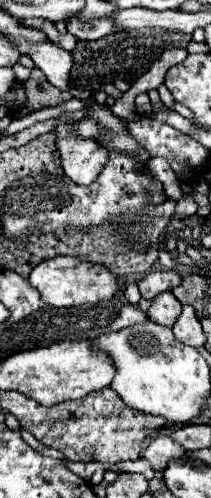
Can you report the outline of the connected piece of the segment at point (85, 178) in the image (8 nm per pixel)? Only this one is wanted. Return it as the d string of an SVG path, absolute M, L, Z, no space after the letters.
M60 121L56 127L56 147L62 157L64 173L76 185L90 185L108 161L108 151L92 139L76 135L74 123Z

